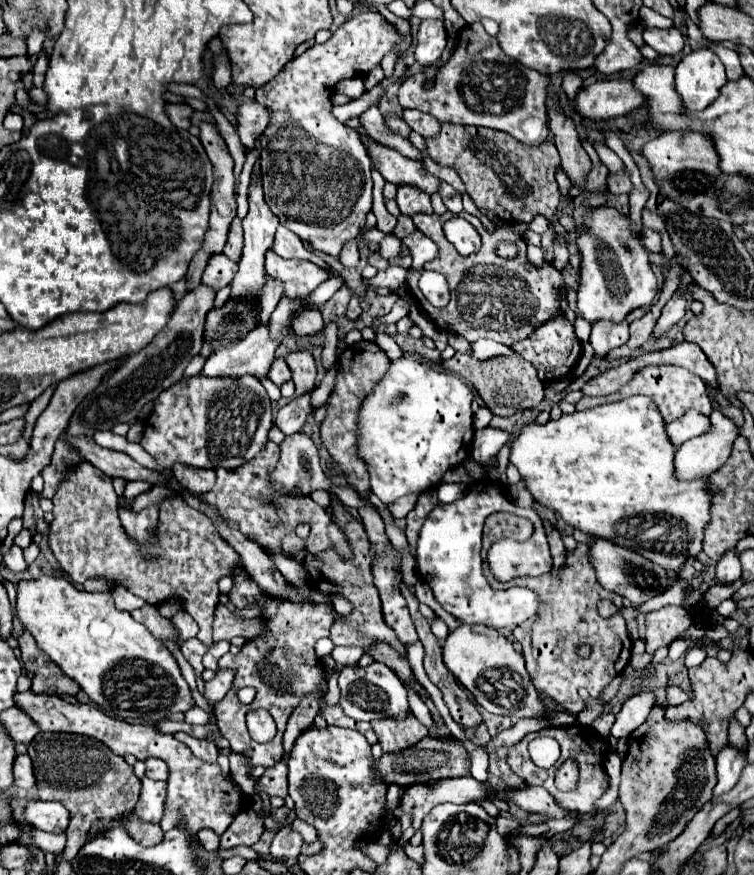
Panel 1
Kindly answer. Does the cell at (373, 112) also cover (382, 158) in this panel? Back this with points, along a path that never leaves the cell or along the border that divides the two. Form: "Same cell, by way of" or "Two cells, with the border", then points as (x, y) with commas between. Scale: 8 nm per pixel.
Two cells, with the border (364, 133), (370, 138), (370, 141), (393, 148), (393, 150), (397, 150), (397, 152), (400, 152), (407, 158), (421, 161)

